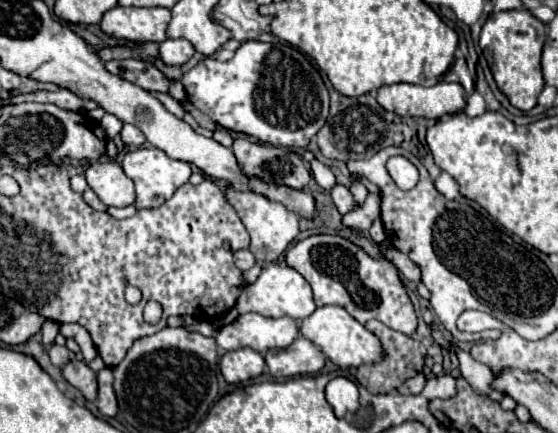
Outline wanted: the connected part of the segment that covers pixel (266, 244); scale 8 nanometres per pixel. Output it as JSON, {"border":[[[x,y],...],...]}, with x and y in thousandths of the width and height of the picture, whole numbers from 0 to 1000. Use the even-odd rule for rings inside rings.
{"border":[[[409,430],[401,443],[409,467],[423,480],[434,517],[441,522],[452,559],[448,559],[448,582],[459,591],[466,605],[495,605],[498,591],[516,573],[516,564],[534,545],[534,499],[520,485],[513,485],[498,467],[484,467],[466,448],[455,448],[452,439],[419,439]]]}

